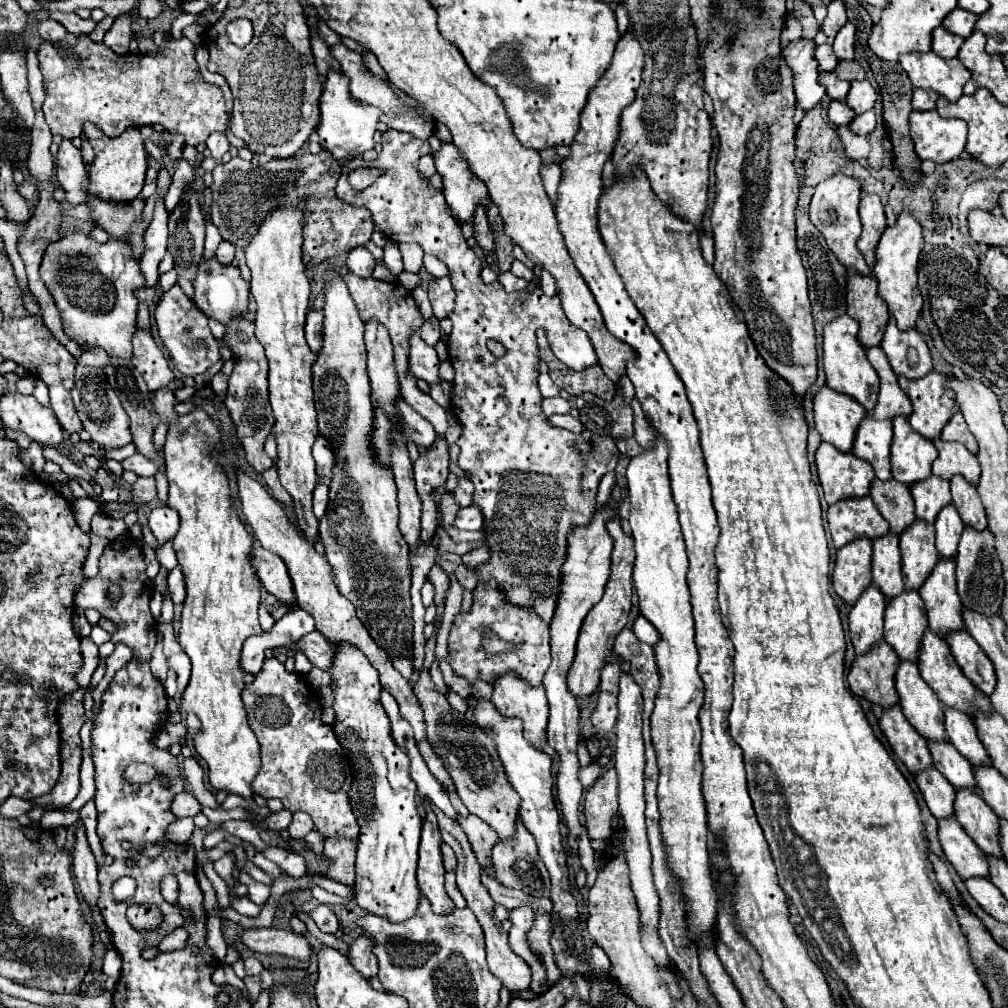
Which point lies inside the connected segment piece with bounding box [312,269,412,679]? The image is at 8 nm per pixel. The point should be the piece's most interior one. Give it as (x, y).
(370, 565)

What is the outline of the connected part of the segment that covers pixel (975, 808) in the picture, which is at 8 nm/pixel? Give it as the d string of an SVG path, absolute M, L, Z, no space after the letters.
M960 789L956 793L956 821L966 829L966 833L972 837L972 841L990 857L1002 859L1000 851L1000 835L998 835L998 817L994 811L984 803L980 793Z

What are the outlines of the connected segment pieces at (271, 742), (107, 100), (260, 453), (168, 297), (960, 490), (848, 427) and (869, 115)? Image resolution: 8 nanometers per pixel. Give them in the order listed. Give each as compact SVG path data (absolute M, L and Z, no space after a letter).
M266 659L264 667L256 675L256 679L244 687L242 691L242 703L248 713L248 725L254 731L258 743L260 743L260 773L254 777L252 791L258 793L264 799L280 799L284 809L296 813L296 811L306 811L316 829L324 837L342 837L342 839L356 839L358 835L358 821L352 813L348 791L352 787L352 773L346 773L348 769L348 759L342 751L342 745L334 737L334 731L330 725L324 725L320 721L322 705L320 701L312 695L308 681L292 673L280 663L278 659Z
M170 33L164 37L164 43L158 47L158 53L154 55L116 55L110 51L104 43L90 41L88 35L70 35L62 39L62 43L50 43L42 41L38 51L40 71L44 77L44 119L50 125L50 131L54 135L62 135L64 139L74 139L80 135L82 125L86 121L92 121L96 127L100 127L108 137L116 137L124 133L128 127L142 127L142 125L154 125L160 123L168 131L178 131L186 137L188 145L200 145L208 139L214 131L226 131L228 115L224 109L224 97L222 91L206 83L198 71L198 63L194 59L194 45L190 39L180 37L174 39Z
M252 317L234 319L234 323L228 323L222 339L228 345L228 349L232 351L232 357L236 359L234 371L228 381L228 393L226 393L224 403L236 425L238 439L246 453L246 461L254 467L256 473L262 473L274 465L274 461L264 451L266 437L270 435L272 425L274 425L274 417L272 417L272 409L270 409L270 401L268 401L268 361L264 355L264 347L260 345L260 341L254 335L254 319Z
M178 283L172 289L162 293L160 301L156 303L154 319L158 325L160 339L162 339L164 347L168 349L168 353L174 361L174 367L182 375L206 373L216 361L220 361L218 341L214 339L214 335L208 327L208 317L202 315L202 311L198 311L198 307L194 307L194 303L184 295L184 291L180 289Z
M958 475L950 481L950 487L952 487L952 501L958 509L962 523L966 527L974 527L976 531L986 529L986 515L984 515L984 507L982 507L976 487L966 483Z
M828 385L822 387L814 397L814 423L822 441L852 451L854 431L866 417L866 409L848 395L832 391Z
M866 111L862 115L856 115L854 121L848 125L848 129L856 135L868 135L872 133L876 127L876 119L874 119L874 111Z

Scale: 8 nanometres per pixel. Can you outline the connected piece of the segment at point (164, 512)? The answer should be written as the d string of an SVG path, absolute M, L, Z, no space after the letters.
M158 505L148 517L148 525L150 525L150 531L154 533L158 545L164 545L164 543L172 541L172 537L178 531L178 513L172 511L168 505Z

